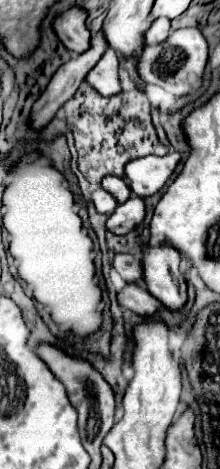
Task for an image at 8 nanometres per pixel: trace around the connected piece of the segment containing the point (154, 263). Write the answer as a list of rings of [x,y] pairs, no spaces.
[[[164,244],[144,250],[144,284],[168,310],[182,310],[188,302],[188,286],[180,272],[180,254]]]

